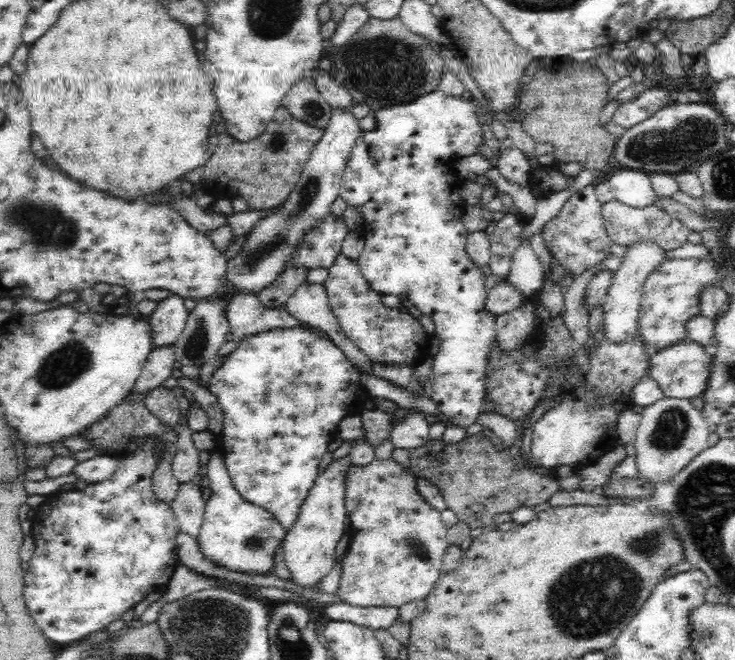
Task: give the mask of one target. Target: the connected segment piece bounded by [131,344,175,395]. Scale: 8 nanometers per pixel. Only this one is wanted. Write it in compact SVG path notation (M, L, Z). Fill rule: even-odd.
M166 344L166 346L154 346L146 359L144 368L140 372L140 376L131 390L134 395L147 393L153 388L158 388L162 382L172 376L174 372L175 357L172 356L175 350L174 344Z

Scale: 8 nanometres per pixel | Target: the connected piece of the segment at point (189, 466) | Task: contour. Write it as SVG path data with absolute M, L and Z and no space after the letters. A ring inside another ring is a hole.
M180 422L180 426L176 426L176 433L178 433L178 452L172 464L173 474L180 485L192 483L200 473L199 451L194 446L193 433L190 427L188 428L188 423Z

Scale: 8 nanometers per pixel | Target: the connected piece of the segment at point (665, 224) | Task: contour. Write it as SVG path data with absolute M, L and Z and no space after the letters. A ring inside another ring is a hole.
M612 199L600 206L604 219L604 228L611 242L620 246L650 242L658 245L663 251L674 250L687 242L688 234L692 232L679 220L673 219L658 203L652 203L642 208L632 208L619 200Z

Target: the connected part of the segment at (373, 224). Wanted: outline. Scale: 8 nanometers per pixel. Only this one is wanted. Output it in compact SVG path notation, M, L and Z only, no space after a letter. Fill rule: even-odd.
M437 89L428 92L425 96L420 96L417 100L410 103L388 106L386 108L378 108L374 111L375 126L370 131L361 131L360 136L356 139L354 148L350 153L343 177L339 195L346 201L348 206L357 208L364 217L366 222L366 232L369 235L365 240L365 247L360 258L356 261L360 272L364 275L364 279L370 288L381 294L391 294L397 297L405 294L406 298L422 312L422 315L430 317L434 321L435 329L432 336L440 340L439 350L433 356L434 366L429 379L423 384L422 390L437 404L442 414L447 418L448 424L465 428L477 422L480 409L485 402L487 377L487 368L489 366L489 356L494 344L497 340L496 319L497 316L490 312L486 307L486 299L488 291L486 289L486 274L482 271L482 266L478 266L469 256L466 250L467 239L469 236L468 229L462 222L461 216L465 207L465 203L458 196L463 180L454 174L453 163L461 159L463 156L476 154L476 148L482 144L482 127L476 119L473 107L468 101L462 100L461 97L452 97L446 95L442 90Z

